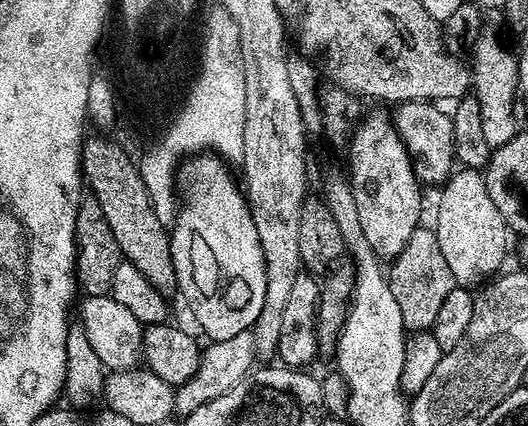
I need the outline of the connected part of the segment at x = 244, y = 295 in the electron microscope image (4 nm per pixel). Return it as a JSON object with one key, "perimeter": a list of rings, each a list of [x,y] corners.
{"perimeter":[[[211,152],[191,155],[178,172],[182,205],[177,209],[176,221],[170,226],[179,297],[188,301],[197,324],[204,326],[204,334],[212,342],[230,340],[230,336],[238,336],[238,332],[252,330],[266,300],[266,264],[262,256],[262,244],[258,240],[258,228],[254,228],[241,183],[232,179],[228,169],[229,163]]]}

